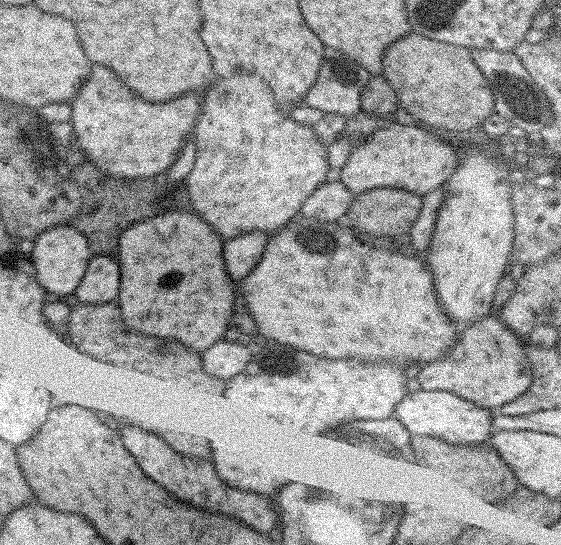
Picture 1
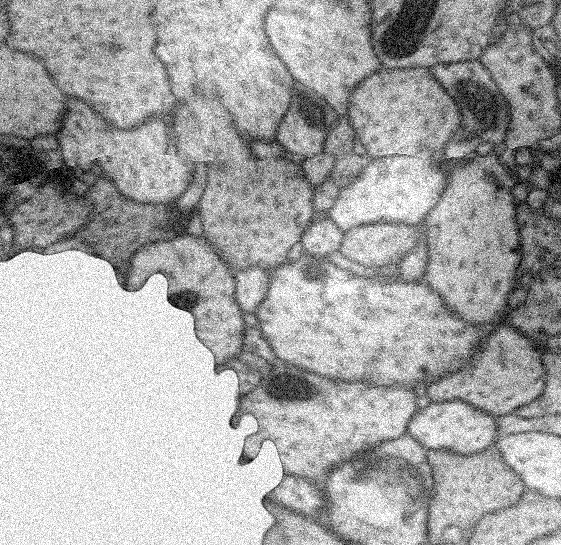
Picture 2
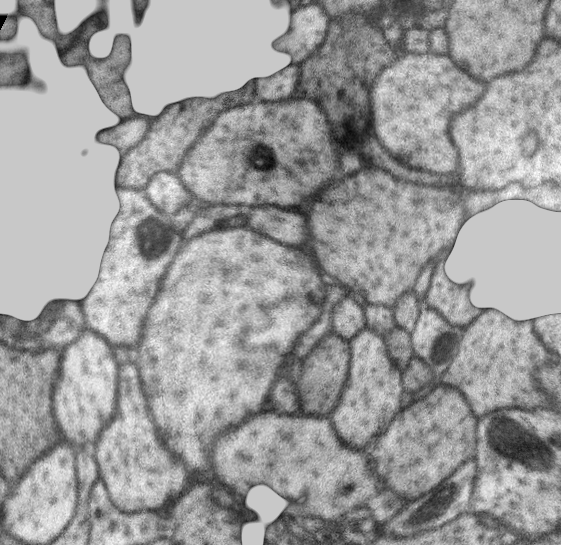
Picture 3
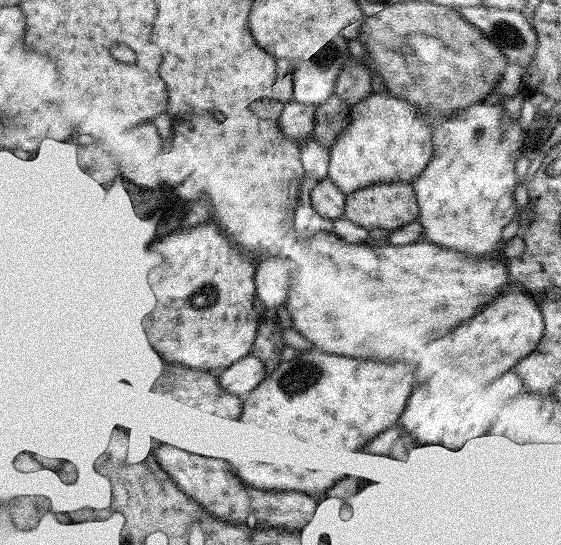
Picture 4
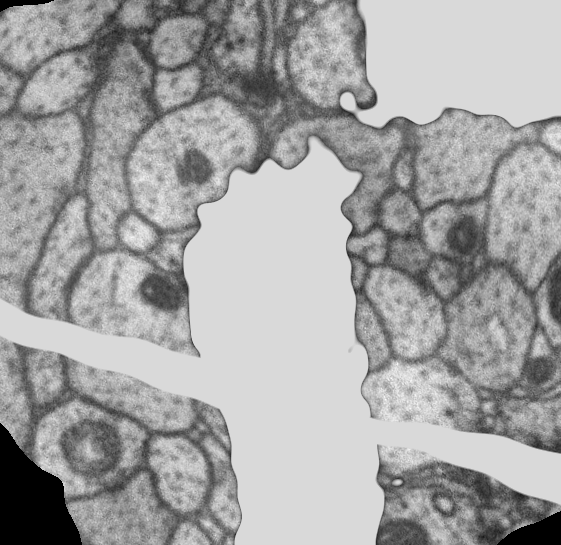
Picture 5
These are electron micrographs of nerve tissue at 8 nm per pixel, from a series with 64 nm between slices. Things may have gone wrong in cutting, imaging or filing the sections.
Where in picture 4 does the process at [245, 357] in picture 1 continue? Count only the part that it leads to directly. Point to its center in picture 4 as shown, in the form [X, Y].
[242, 377]

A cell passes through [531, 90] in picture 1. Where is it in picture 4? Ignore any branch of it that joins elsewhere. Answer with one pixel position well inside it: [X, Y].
[510, 28]

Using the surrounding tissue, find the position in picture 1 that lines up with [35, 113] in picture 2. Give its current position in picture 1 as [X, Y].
[53, 79]

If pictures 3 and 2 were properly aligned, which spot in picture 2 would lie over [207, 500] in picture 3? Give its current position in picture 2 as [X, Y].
[524, 309]

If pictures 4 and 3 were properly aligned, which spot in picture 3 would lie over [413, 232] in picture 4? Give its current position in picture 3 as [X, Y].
[282, 402]

